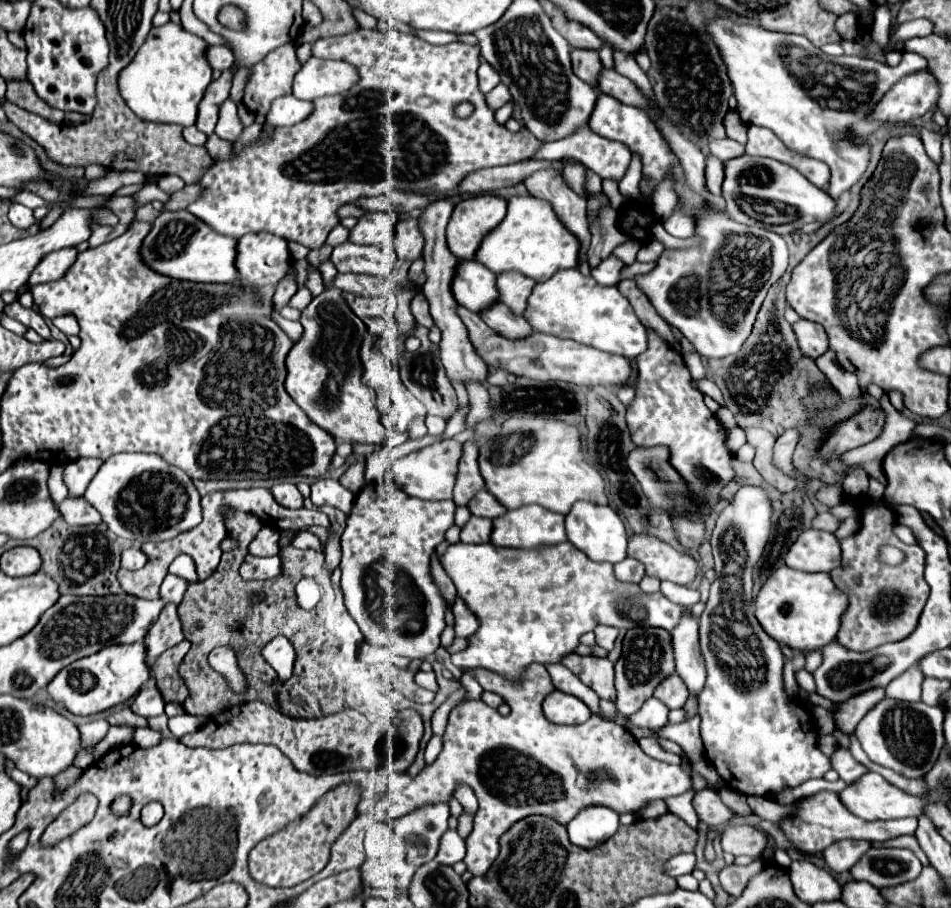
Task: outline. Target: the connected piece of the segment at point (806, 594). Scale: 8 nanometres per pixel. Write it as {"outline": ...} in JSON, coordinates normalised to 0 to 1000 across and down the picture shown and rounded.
{"outline":[[[824,622],[805,638],[793,669],[801,693],[818,708],[839,717],[856,717],[879,704],[892,657],[875,642],[871,631],[845,631]]]}

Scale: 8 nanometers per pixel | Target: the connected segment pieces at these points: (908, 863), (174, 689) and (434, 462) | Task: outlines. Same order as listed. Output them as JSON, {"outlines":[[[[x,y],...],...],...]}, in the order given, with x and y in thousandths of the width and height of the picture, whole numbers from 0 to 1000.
{"outlines":[[[[915,933],[906,946],[894,957],[900,970],[913,970],[919,977],[938,977],[959,970],[967,964],[970,950],[957,935]]],[[[189,706],[187,710],[172,717],[160,732],[160,743],[166,750],[166,759],[175,772],[193,774],[198,768],[198,759],[193,754],[193,748],[187,741],[187,735],[193,726],[193,721],[200,715],[200,706]]],[[[477,483],[463,486],[456,490],[450,490],[437,499],[431,499],[419,508],[412,510],[412,521],[419,539],[425,543],[446,550],[446,552],[465,552],[465,550],[475,550],[475,539],[479,532],[479,521],[482,521],[482,508],[486,501],[486,490]]]]}

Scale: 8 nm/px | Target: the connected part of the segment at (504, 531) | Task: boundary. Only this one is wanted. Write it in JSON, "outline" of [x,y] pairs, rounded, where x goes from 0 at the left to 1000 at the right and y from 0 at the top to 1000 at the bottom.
{"outline":[[[553,556],[519,572],[517,600],[559,605],[566,600],[583,600],[595,596],[593,567],[576,563],[568,556]]]}

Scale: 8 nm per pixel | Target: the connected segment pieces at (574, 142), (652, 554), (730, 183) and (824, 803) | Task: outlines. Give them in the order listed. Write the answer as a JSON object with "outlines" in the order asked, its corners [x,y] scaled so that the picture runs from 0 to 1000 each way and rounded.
{"outlines":[[[[618,138],[610,140],[606,146],[601,146],[597,153],[589,153],[589,155],[580,155],[580,157],[574,157],[570,160],[564,171],[559,175],[591,175],[591,173],[604,173],[608,175],[614,184],[623,186],[627,193],[631,193],[633,197],[646,197],[646,199],[652,199],[662,182],[662,175],[665,175],[665,169],[660,166],[660,162],[656,162],[654,157],[648,157],[648,155],[639,155],[631,149],[627,149]]],[[[667,589],[660,594],[660,613],[679,622],[679,633],[702,638],[713,644],[723,644],[732,635],[732,616],[723,609],[707,605],[702,598],[683,591]]],[[[778,171],[772,175],[761,177],[761,202],[759,202],[759,217],[763,221],[763,235],[776,243],[776,246],[784,246],[784,248],[795,248],[795,243],[791,239],[787,239],[784,235],[778,232],[776,228],[776,217],[799,217],[799,219],[808,219],[808,221],[820,221],[826,226],[837,228],[839,241],[826,248],[803,248],[808,252],[812,252],[814,257],[826,259],[833,257],[837,252],[841,252],[848,246],[854,243],[864,243],[871,246],[877,239],[877,228],[879,221],[873,219],[873,215],[869,215],[864,208],[860,208],[858,204],[850,202],[850,197],[845,197],[845,193],[841,193],[837,186],[833,186],[831,182],[824,182],[816,175],[805,175],[805,173],[789,173],[789,171]]],[[[862,871],[854,878],[841,880],[839,895],[831,902],[822,904],[822,913],[826,922],[835,928],[837,935],[845,939],[864,939],[866,933],[873,933],[877,926],[883,924],[911,924],[911,926],[932,926],[946,920],[961,920],[963,902],[940,902],[940,904],[906,904],[904,900],[896,898],[883,878],[875,871]]]]}

